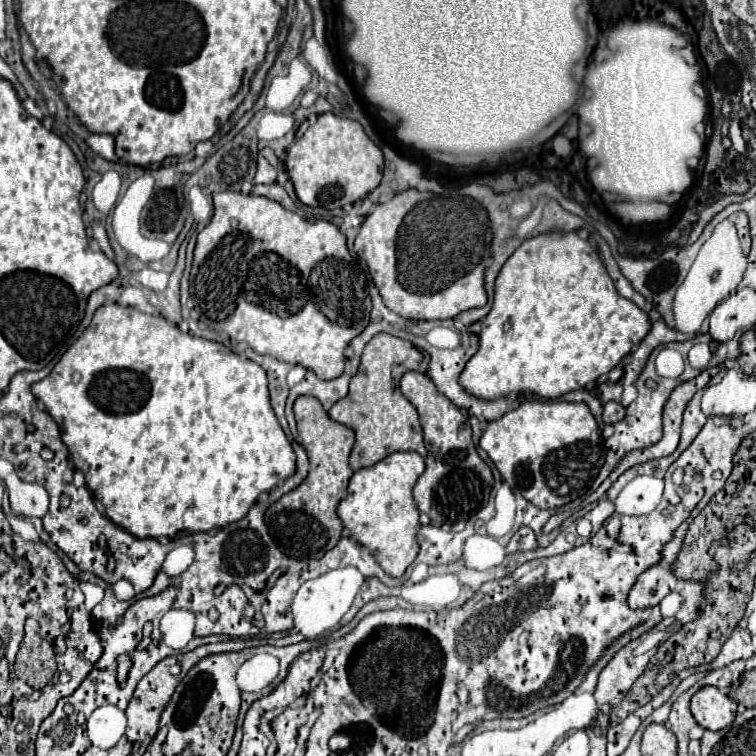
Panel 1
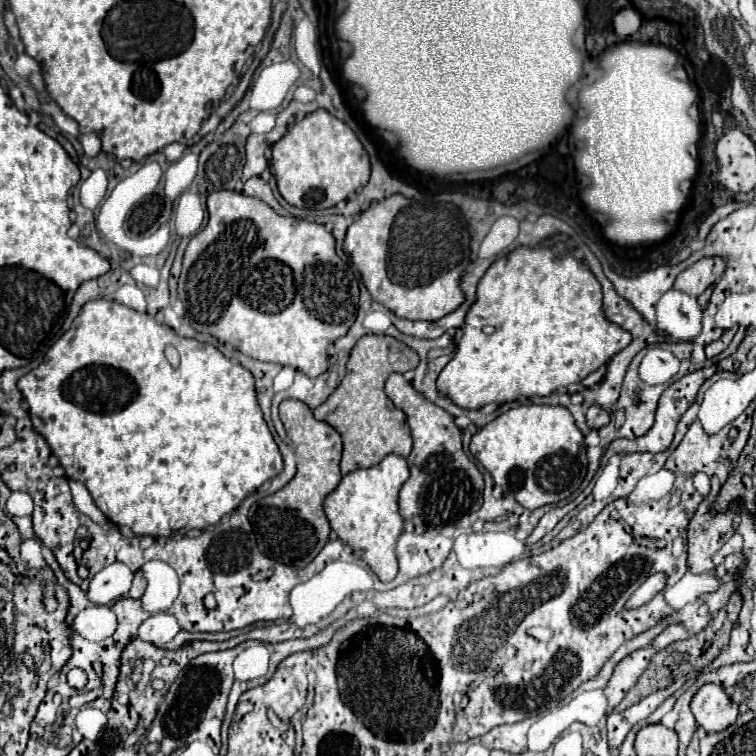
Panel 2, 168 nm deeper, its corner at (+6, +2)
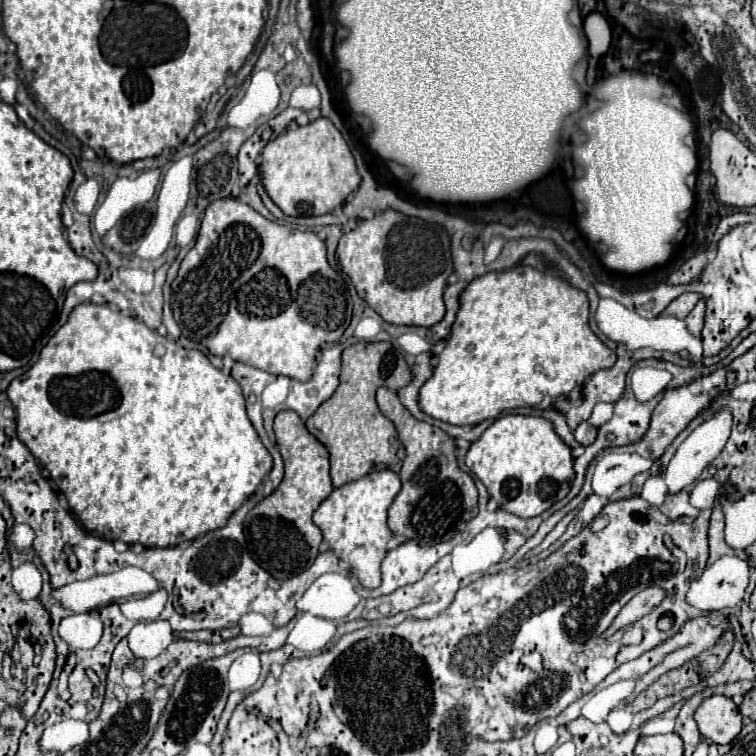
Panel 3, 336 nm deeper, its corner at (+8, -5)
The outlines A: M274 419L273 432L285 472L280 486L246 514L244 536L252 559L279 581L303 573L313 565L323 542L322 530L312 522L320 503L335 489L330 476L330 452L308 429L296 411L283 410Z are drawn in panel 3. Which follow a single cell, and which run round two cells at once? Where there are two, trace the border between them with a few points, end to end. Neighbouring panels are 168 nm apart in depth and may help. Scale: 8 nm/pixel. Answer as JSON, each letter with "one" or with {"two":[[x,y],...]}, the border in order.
{"A":"one"}

